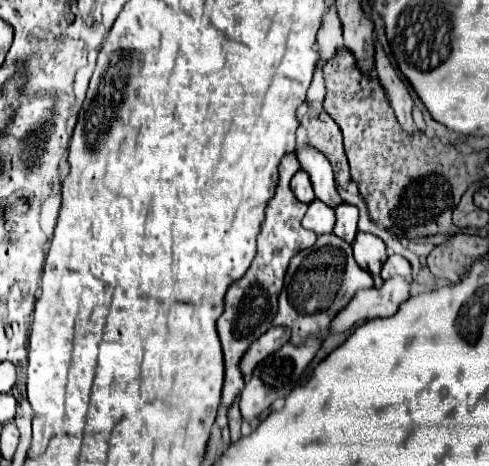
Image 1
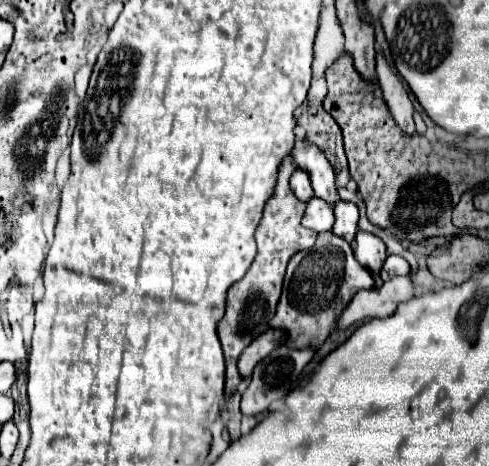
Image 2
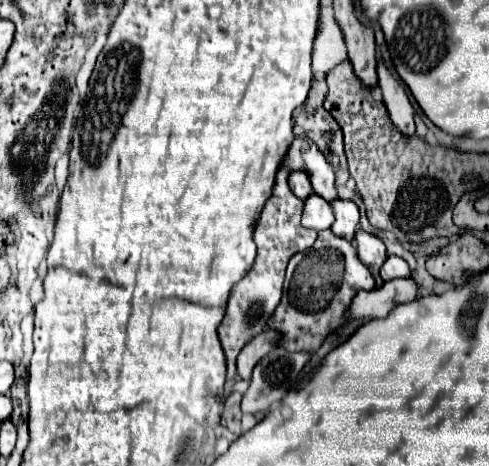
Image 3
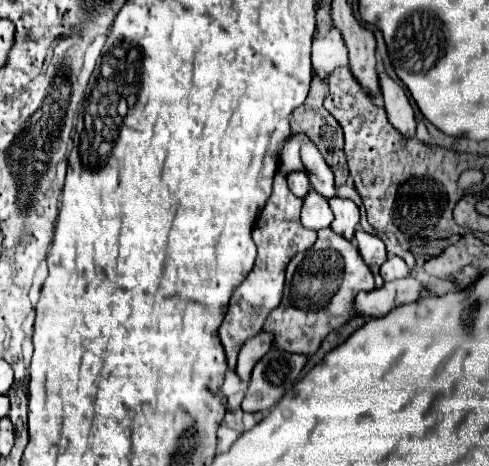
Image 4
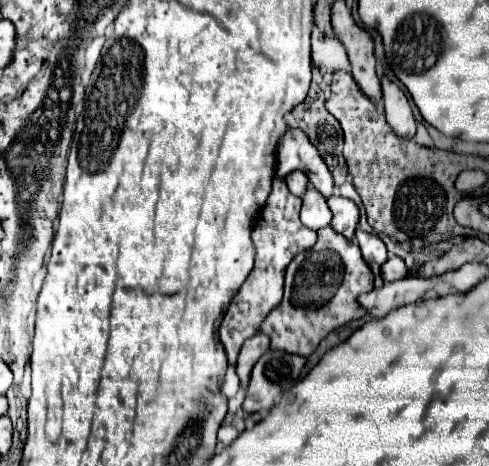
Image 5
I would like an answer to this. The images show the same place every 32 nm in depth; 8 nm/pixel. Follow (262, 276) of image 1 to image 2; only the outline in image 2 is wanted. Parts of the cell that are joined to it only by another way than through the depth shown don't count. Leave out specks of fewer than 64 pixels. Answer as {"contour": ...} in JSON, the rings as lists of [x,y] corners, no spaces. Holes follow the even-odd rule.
{"contour":[[[286,156],[280,164],[280,174],[278,174],[278,184],[276,184],[274,196],[268,200],[268,204],[264,208],[264,218],[262,218],[262,222],[256,230],[258,254],[256,254],[250,270],[246,272],[246,276],[242,280],[238,280],[236,284],[232,284],[232,288],[228,290],[226,312],[224,312],[222,320],[218,322],[218,336],[220,336],[224,358],[226,358],[226,388],[224,388],[226,400],[234,392],[238,392],[238,384],[242,382],[242,376],[240,376],[238,366],[236,366],[242,350],[254,338],[258,338],[262,332],[266,332],[270,328],[270,320],[276,314],[278,298],[280,298],[280,292],[282,292],[282,282],[284,282],[288,260],[296,252],[312,248],[312,244],[316,242],[316,232],[306,230],[300,224],[304,210],[306,210],[306,204],[300,202],[294,196],[294,192],[290,190],[288,180],[294,172],[296,172],[296,164],[294,164],[292,156]]]}

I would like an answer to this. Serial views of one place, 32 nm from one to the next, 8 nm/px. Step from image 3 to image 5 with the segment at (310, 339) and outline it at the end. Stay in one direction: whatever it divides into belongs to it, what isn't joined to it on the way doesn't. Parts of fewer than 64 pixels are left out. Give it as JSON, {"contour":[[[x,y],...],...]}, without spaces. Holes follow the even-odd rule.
{"contour":[[[326,226],[318,230],[318,242],[308,252],[294,256],[294,260],[288,264],[284,298],[266,316],[260,330],[270,336],[270,348],[310,356],[318,348],[320,340],[324,340],[332,330],[364,316],[356,298],[372,288],[374,276],[368,264],[364,264],[358,244],[346,240]]]}

